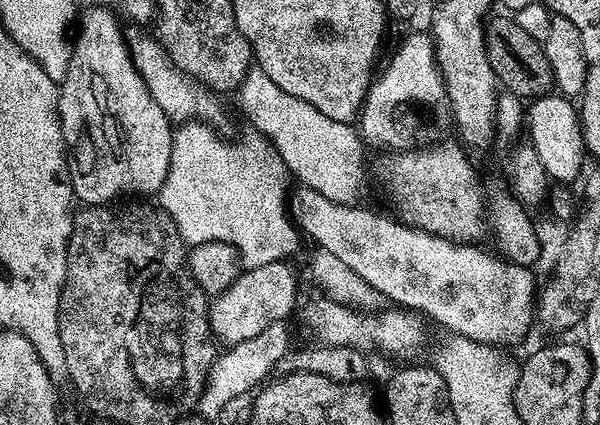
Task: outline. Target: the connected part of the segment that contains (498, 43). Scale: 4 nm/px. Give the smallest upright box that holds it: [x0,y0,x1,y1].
[483,16,555,99]

